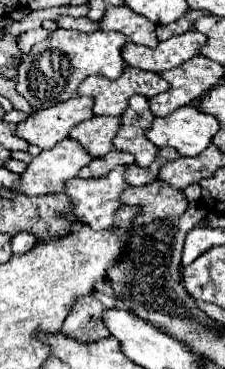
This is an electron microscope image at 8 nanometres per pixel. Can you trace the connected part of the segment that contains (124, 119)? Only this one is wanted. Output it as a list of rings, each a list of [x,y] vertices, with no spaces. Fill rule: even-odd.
[[[135,95],[127,101],[127,109],[121,115],[121,127],[113,139],[115,149],[127,151],[135,157],[135,165],[149,167],[155,161],[157,147],[145,139],[145,131],[151,127],[151,117],[147,109],[147,99]]]

